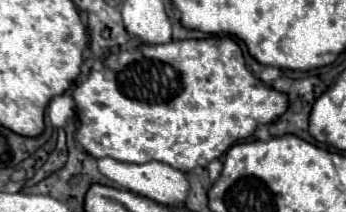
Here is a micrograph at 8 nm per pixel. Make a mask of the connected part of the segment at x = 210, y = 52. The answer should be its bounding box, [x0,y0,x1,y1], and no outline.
[74,36,288,172]

